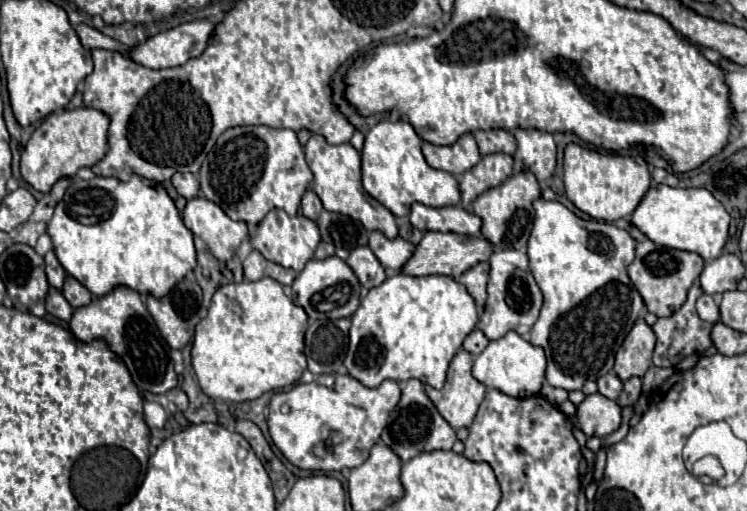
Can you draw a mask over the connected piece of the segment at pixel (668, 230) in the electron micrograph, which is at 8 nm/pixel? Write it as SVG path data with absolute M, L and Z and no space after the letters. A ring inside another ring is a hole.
M654 182L636 206L632 224L654 244L696 252L710 262L722 252L728 240L730 214L706 188L672 188Z

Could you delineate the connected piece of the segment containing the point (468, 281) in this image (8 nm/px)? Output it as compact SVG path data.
M478 262L476 266L472 266L470 270L466 270L466 272L460 276L460 284L464 284L466 290L468 290L468 294L476 300L478 310L484 308L488 272L490 272L490 264L488 264L488 262Z

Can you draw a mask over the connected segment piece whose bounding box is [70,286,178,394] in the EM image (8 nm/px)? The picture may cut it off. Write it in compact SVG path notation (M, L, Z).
M116 286L106 296L94 298L88 306L80 306L74 310L70 318L70 330L78 340L94 340L104 338L108 346L124 360L128 366L136 386L140 390L150 390L154 394L164 394L178 384L178 376L174 372L174 364L170 358L170 346L160 336L156 322L146 310L140 294L126 286Z

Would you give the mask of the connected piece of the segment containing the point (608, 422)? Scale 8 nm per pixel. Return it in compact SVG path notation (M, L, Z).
M596 392L596 394L586 396L584 402L578 404L576 418L578 418L580 428L586 432L586 436L604 438L620 426L622 422L620 410L622 408L618 406L618 402Z

